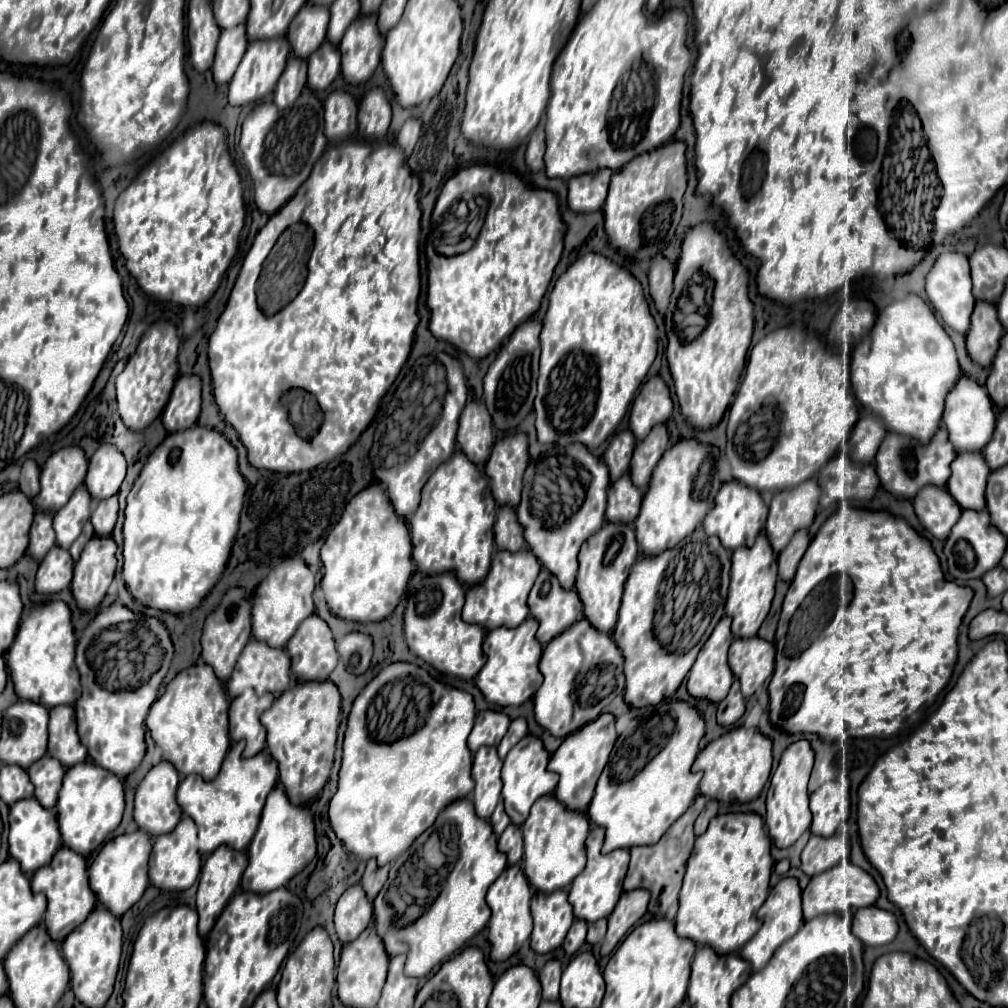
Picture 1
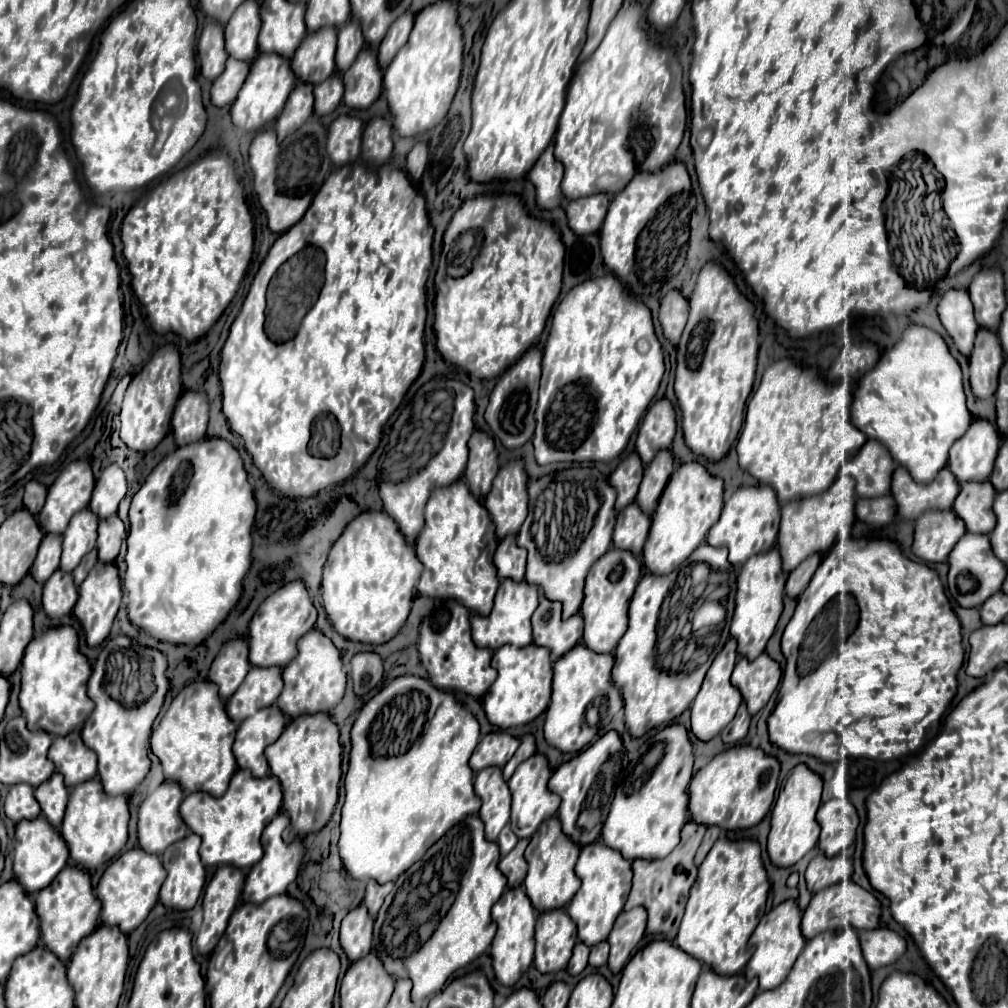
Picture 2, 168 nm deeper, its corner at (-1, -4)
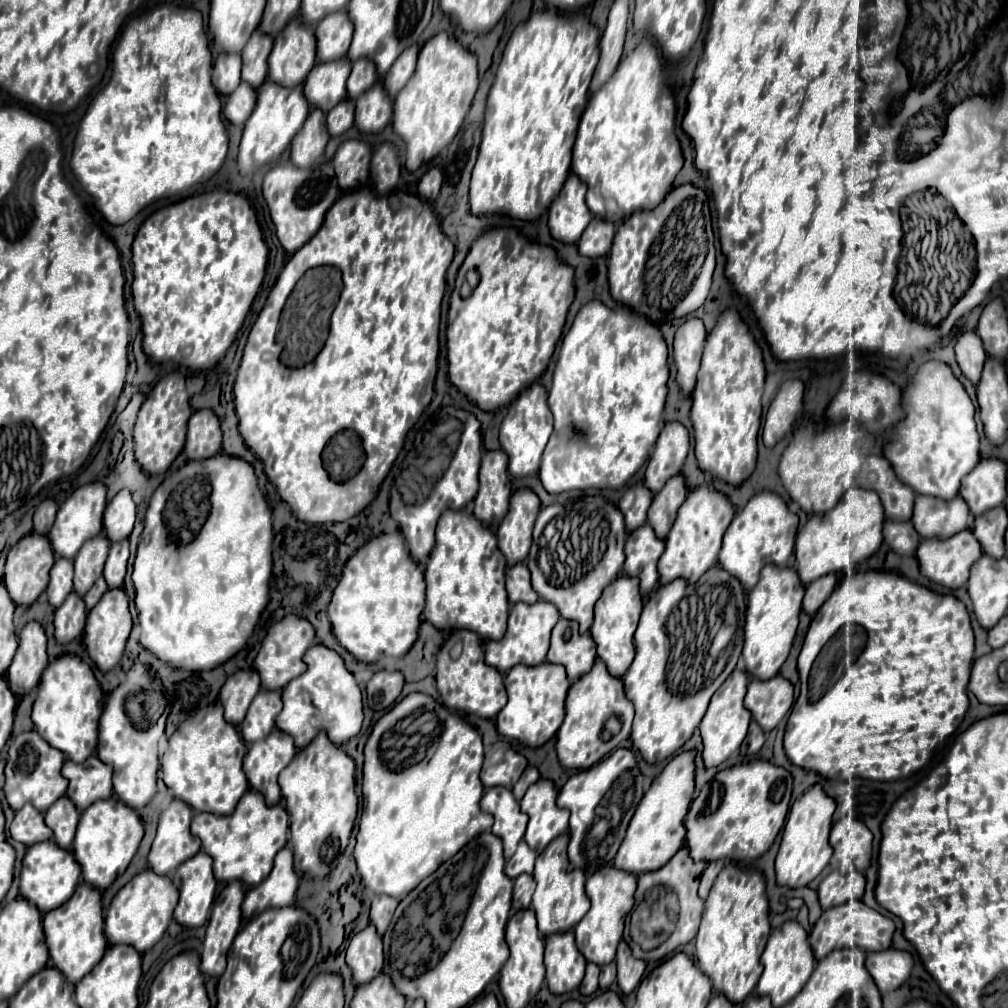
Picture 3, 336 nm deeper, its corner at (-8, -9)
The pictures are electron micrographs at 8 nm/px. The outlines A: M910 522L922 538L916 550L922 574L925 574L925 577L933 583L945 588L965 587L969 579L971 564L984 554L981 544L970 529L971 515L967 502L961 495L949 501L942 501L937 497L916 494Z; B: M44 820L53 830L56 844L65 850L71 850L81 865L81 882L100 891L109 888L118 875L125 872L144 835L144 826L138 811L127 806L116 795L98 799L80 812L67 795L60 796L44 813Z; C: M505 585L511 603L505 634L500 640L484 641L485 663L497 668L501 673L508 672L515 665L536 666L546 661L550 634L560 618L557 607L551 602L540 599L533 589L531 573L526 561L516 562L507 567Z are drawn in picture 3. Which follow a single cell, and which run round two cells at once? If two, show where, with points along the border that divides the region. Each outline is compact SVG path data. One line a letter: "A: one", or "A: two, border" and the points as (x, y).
A: two, border (969, 528), (965, 527), (947, 537), (931, 536), (922, 539)
B: two, border (79, 812), (75, 831), (71, 849)
C: two, border (539, 599), (532, 603), (514, 601), (511, 604)

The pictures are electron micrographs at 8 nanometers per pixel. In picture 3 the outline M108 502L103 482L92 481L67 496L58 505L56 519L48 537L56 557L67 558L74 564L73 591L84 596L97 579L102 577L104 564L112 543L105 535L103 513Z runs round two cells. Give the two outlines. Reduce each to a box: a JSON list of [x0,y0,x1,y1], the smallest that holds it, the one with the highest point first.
[[48,481,108,561],[73,531,112,596]]

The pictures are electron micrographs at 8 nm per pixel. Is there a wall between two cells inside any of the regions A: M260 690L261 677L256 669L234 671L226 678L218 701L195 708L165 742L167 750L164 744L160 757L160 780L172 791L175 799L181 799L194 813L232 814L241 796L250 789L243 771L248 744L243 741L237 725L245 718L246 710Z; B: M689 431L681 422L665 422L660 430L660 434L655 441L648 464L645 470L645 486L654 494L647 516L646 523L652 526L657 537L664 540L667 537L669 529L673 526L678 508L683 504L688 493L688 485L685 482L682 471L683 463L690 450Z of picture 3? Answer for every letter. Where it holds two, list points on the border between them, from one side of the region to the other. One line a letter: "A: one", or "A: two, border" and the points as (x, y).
A: two, border (218, 700), (223, 710), (223, 716), (236, 726)
B: two, border (679, 473), (672, 475), (654, 494)

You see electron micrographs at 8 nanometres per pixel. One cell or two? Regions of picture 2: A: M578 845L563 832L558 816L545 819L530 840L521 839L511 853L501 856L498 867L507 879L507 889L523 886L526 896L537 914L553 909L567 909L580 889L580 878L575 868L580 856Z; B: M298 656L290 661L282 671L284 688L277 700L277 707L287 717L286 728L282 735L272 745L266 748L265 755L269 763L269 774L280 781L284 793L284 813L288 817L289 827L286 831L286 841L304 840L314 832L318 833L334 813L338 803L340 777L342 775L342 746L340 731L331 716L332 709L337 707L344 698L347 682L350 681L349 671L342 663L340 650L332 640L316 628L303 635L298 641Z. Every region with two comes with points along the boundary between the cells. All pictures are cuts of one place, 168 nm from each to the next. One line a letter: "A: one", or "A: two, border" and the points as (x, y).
A: two, border (529, 840), (523, 852), (523, 858), (527, 865), (522, 881), (523, 885)
B: two, border (330, 714), (323, 712), (301, 714), (288, 721)

